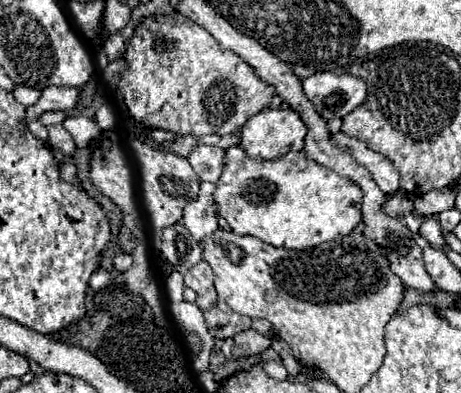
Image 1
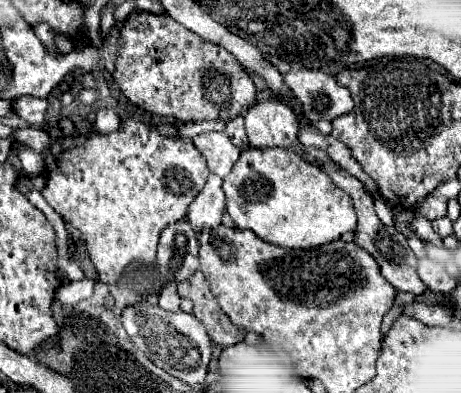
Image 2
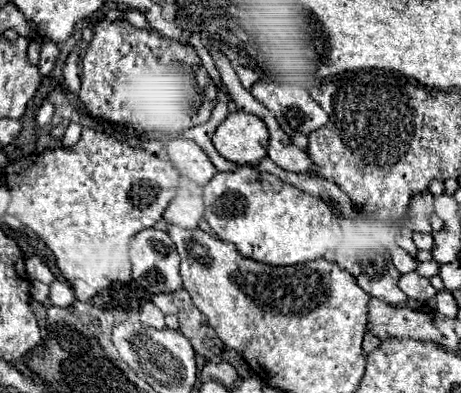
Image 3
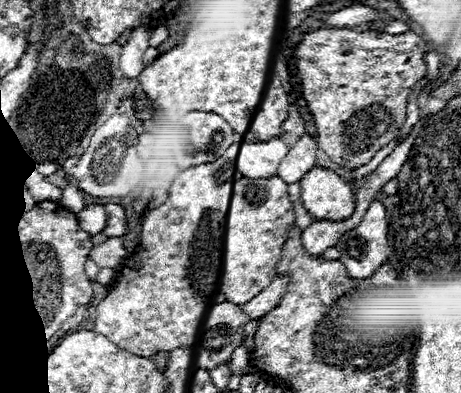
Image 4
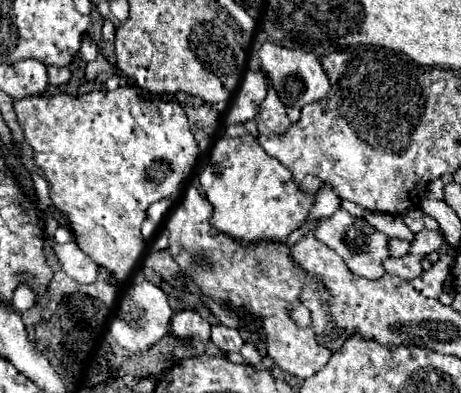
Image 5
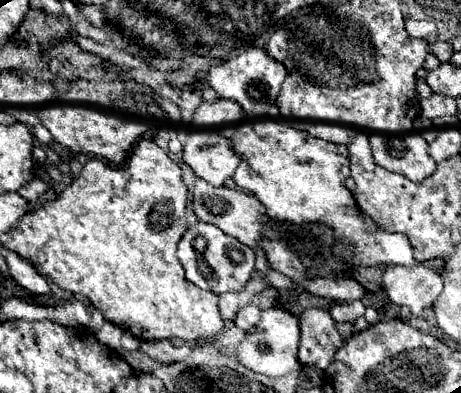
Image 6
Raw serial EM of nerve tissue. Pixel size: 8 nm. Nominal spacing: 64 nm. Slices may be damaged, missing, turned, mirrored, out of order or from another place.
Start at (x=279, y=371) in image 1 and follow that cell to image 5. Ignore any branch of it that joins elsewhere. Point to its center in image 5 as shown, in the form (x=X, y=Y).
(x=229, y=340)

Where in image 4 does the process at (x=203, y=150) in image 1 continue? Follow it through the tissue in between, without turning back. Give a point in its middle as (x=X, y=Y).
(x=300, y=156)

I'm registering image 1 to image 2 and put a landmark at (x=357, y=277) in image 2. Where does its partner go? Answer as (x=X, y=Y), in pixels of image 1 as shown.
(x=361, y=272)

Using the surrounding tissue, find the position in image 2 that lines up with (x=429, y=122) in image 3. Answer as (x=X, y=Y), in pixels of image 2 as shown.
(x=457, y=116)

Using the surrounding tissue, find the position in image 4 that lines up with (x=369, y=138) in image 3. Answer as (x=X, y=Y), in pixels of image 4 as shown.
(x=343, y=325)

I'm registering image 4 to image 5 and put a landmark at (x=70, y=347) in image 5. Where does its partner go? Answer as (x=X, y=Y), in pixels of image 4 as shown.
(x=60, y=84)

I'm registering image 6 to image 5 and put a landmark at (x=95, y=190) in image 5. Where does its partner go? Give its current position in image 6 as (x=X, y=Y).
(x=128, y=271)

